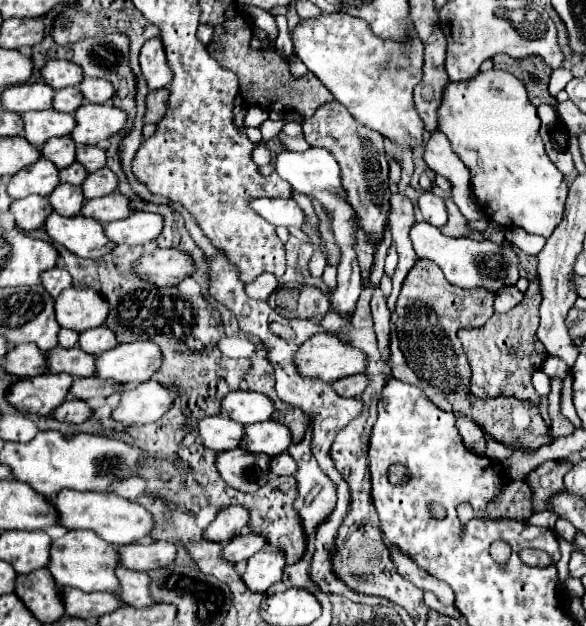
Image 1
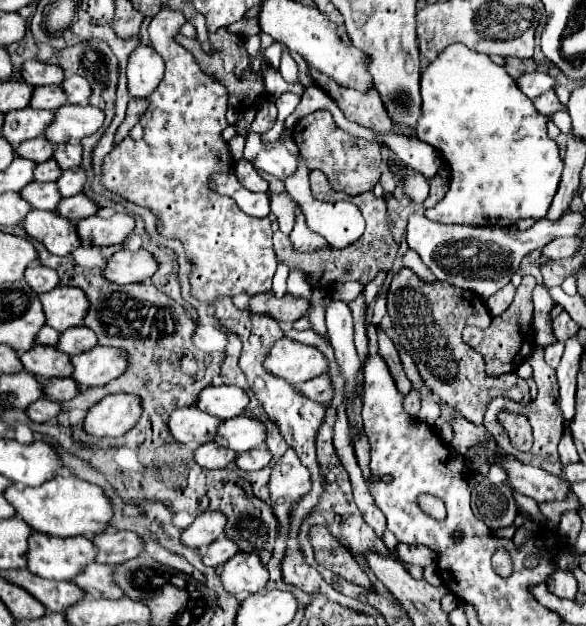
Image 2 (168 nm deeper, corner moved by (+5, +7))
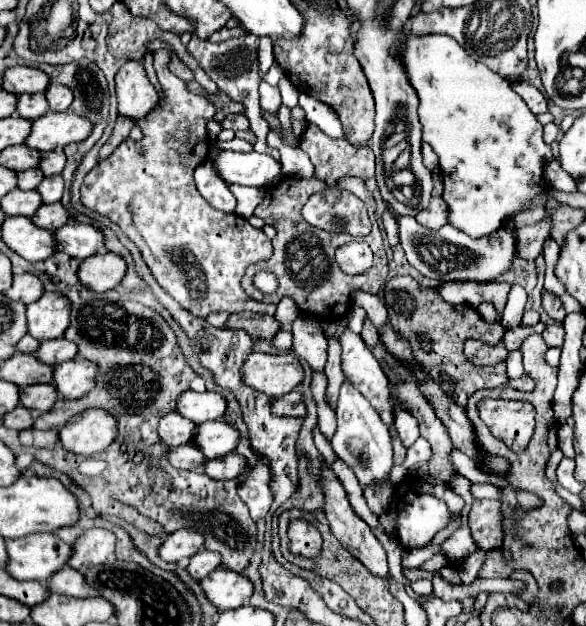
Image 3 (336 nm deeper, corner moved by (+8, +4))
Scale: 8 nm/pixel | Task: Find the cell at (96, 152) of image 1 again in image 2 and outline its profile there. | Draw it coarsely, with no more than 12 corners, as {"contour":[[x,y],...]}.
{"contour":[[79,143],[57,145],[53,159],[61,169],[83,161]]}

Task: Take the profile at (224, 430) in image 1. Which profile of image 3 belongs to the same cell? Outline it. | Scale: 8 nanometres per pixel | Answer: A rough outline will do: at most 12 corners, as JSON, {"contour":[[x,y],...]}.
{"contour":[[178,412],[158,424],[158,436],[166,446],[190,444],[196,424]]}

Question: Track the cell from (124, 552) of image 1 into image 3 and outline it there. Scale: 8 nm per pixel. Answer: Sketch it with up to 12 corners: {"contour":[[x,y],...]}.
{"contour":[[104,528],[82,532],[68,566],[84,570],[114,554],[116,536]]}

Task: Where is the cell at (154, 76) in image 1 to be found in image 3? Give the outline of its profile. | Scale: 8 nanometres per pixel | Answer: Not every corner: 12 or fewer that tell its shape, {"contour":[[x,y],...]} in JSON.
{"contour":[[138,60],[116,74],[118,114],[144,120],[158,94]]}

